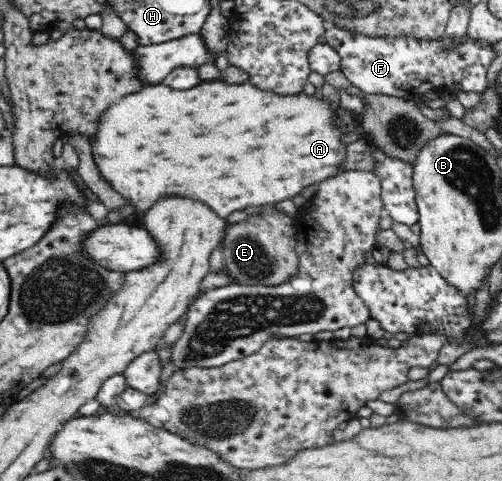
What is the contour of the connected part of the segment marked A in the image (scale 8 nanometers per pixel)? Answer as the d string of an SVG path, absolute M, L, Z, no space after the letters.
M203 82L191 90L173 90L163 83L157 86L147 86L141 88L139 92L124 96L122 99L116 100L102 116L97 120L97 132L91 136L90 146L93 148L93 158L95 164L99 168L99 174L113 186L113 190L117 190L127 204L135 206L135 216L143 216L157 200L167 198L167 196L183 196L183 198L193 198L193 200L201 200L203 204L207 204L211 210L215 210L221 218L227 219L227 216L235 210L243 210L247 206L265 206L265 204L279 203L281 200L293 198L300 193L308 193L311 184L321 182L325 178L337 176L340 172L337 168L345 162L345 146L341 144L341 136L351 132L357 122L361 123L362 116L351 114L343 114L341 116L341 126L335 128L331 122L331 104L327 100L321 100L321 97L307 96L307 94L299 94L299 96L275 96L271 92L263 92L251 84L223 84L223 82Z

